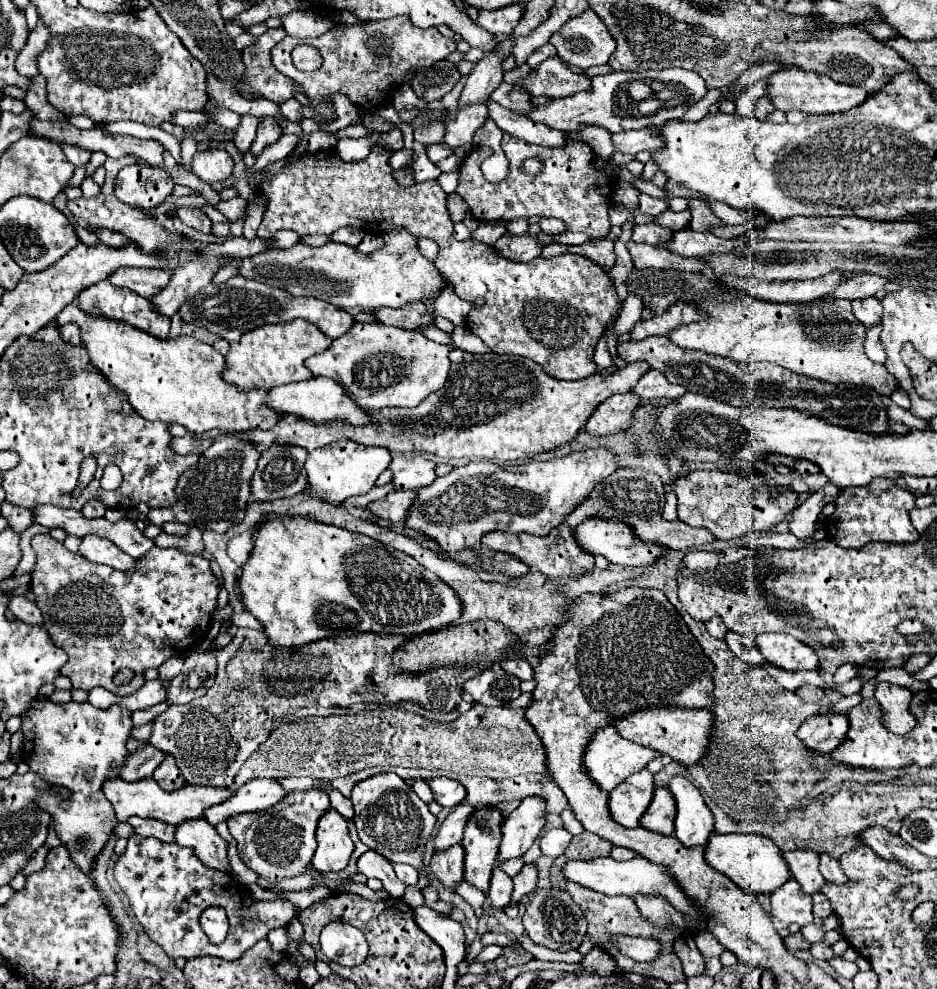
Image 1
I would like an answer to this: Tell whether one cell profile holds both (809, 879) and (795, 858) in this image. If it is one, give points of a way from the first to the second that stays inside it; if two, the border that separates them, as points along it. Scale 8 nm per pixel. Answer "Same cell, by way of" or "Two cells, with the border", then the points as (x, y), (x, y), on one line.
Same cell, by way of (798, 870)

